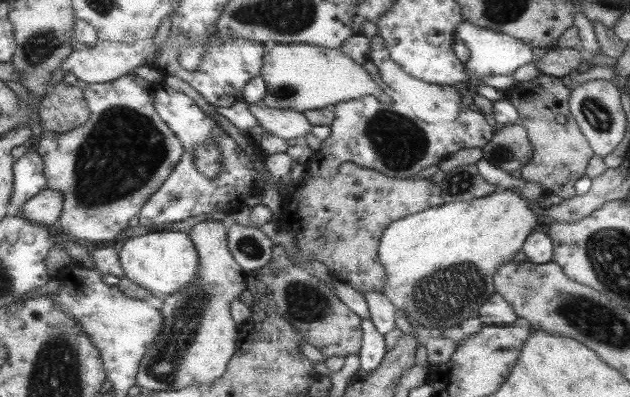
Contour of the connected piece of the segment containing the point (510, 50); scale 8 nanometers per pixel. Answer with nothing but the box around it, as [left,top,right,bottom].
[457,22,533,80]

